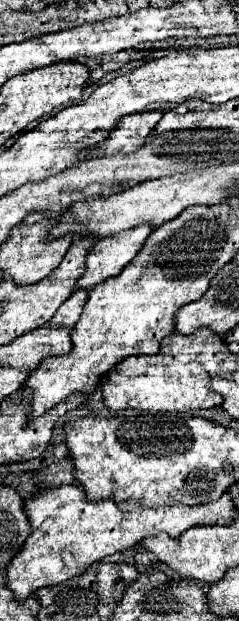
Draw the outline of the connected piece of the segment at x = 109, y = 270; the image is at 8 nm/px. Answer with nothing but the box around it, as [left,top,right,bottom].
[76,224,154,288]

